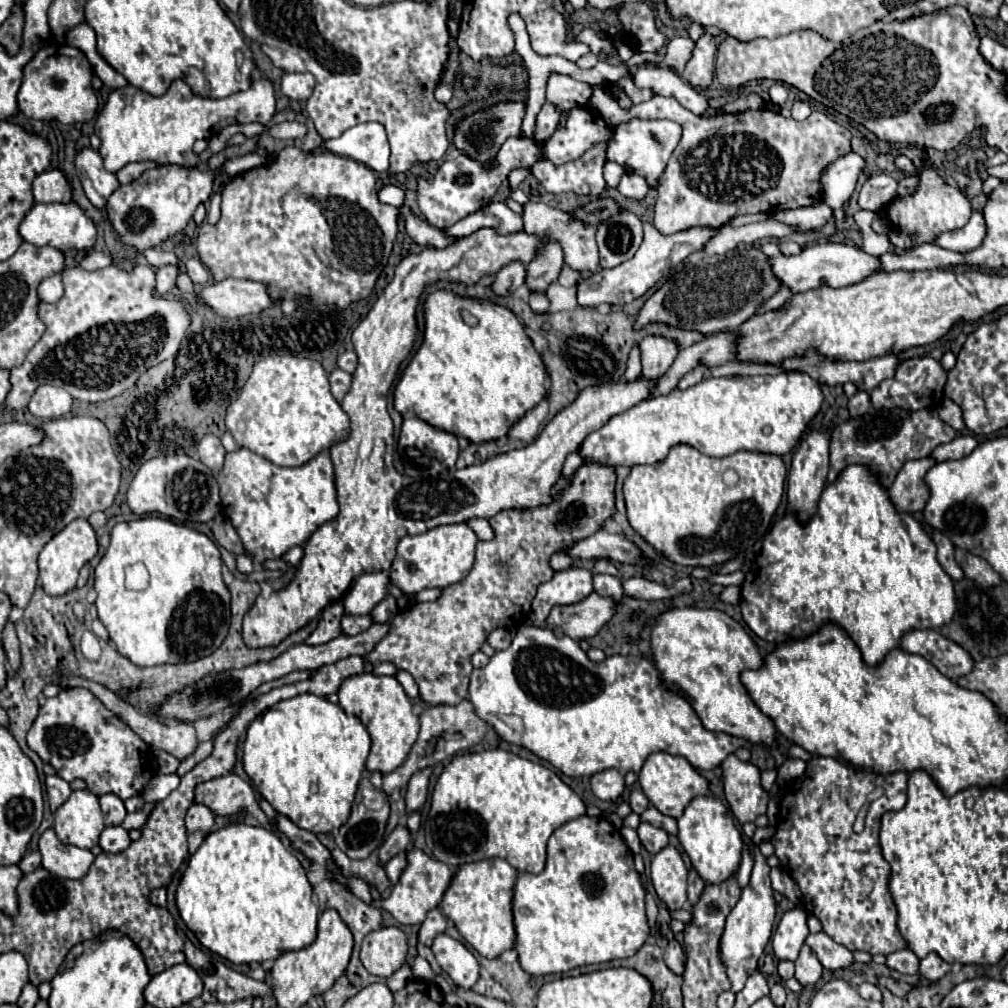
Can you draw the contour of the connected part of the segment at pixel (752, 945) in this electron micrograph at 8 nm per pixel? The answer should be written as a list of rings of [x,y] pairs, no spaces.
[[[758,851],[754,855],[756,863],[752,869],[750,883],[744,887],[742,897],[738,905],[730,911],[726,919],[726,929],[720,939],[720,957],[728,969],[728,977],[732,981],[732,991],[738,993],[744,989],[748,975],[756,969],[758,957],[764,953],[764,947],[772,935],[774,915],[776,915],[776,901],[774,901],[774,889],[770,881],[770,865],[766,863],[766,857]]]

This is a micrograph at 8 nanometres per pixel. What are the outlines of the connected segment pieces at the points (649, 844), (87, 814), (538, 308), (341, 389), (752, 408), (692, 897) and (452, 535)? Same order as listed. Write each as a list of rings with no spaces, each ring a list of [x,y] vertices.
[[[640,823],[638,837],[650,855],[660,853],[668,845],[668,833],[664,829],[650,825],[650,823]]]
[[[72,791],[68,801],[54,813],[54,831],[62,843],[92,849],[104,829],[104,815],[98,797],[88,791]]]
[[[530,293],[530,307],[534,313],[546,313],[548,311],[548,299],[544,297],[544,293]]]
[[[334,369],[332,373],[330,373],[330,389],[332,389],[332,395],[334,395],[334,399],[340,403],[342,401],[342,397],[346,395],[346,391],[350,389],[350,383],[352,383],[352,375],[350,373],[346,373],[346,371],[342,371],[342,369]]]
[[[780,373],[780,375],[754,375],[754,377],[718,377],[718,379],[702,379],[698,385],[688,389],[674,389],[668,395],[658,395],[646,401],[640,401],[632,409],[610,417],[610,421],[598,431],[590,433],[580,445],[580,457],[584,463],[598,463],[610,467],[634,467],[634,465],[654,465],[664,461],[670,447],[686,443],[696,447],[700,453],[708,457],[726,457],[734,455],[740,449],[758,451],[758,453],[774,453],[786,455],[792,451],[802,439],[808,423],[820,411],[822,391],[820,385],[808,373]]]
[[[692,867],[690,873],[688,873],[688,901],[690,901],[690,903],[696,903],[696,901],[698,901],[704,885],[706,885],[706,883],[702,881],[702,877],[698,877],[698,871]]]
[[[468,523],[440,525],[438,529],[430,529],[422,535],[404,537],[398,543],[398,555],[392,563],[390,579],[404,593],[418,593],[428,587],[444,589],[448,585],[462,581],[466,577],[466,573],[472,569],[476,545],[478,545],[478,537],[468,527]]]

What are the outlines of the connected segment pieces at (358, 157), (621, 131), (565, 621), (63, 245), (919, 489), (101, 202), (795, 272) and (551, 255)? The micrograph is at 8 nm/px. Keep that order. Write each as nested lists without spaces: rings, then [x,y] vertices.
[[[360,123],[344,131],[338,139],[324,141],[328,151],[336,155],[346,155],[354,161],[364,163],[372,171],[386,171],[390,147],[386,139],[386,131],[380,123]]]
[[[634,119],[634,121],[618,125],[614,129],[614,137],[608,143],[606,157],[608,157],[608,161],[616,161],[618,165],[622,165],[626,171],[632,171],[632,173],[644,177],[648,181],[648,185],[652,189],[656,189],[680,137],[682,137],[682,127],[674,121],[666,121],[666,119],[662,119],[662,121],[640,121],[640,119]]]
[[[590,593],[586,599],[574,605],[554,607],[548,617],[548,627],[562,631],[574,641],[582,641],[594,637],[614,617],[616,605],[618,603],[612,597]]]
[[[76,201],[50,203],[50,205],[34,203],[34,207],[30,209],[30,213],[26,215],[26,219],[20,225],[20,237],[26,243],[32,243],[36,247],[50,245],[50,247],[62,251],[64,255],[76,259],[76,257],[84,257],[88,251],[94,249],[94,245],[96,245],[96,225]]]
[[[926,457],[918,461],[908,461],[900,469],[896,481],[890,487],[890,499],[898,511],[916,513],[926,507],[926,501],[930,499],[930,489],[924,477],[926,471],[934,467],[934,463],[934,457]]]
[[[82,149],[76,155],[76,173],[82,181],[82,187],[86,191],[86,197],[90,199],[90,203],[98,211],[106,209],[106,201],[108,201],[110,193],[114,193],[114,189],[118,189],[120,183],[114,173],[104,169],[102,157],[98,155],[98,151]]]
[[[764,243],[760,249],[762,253],[766,253],[774,277],[782,283],[782,287],[790,289],[794,295],[822,287],[822,285],[828,285],[828,287],[854,285],[878,271],[878,257],[872,257],[858,247],[844,245],[844,243],[812,245],[812,247],[802,249],[802,253],[798,255],[784,255],[776,243]]]
[[[552,239],[544,241],[536,253],[536,257],[528,263],[526,285],[530,291],[546,291],[546,287],[558,279],[564,265],[562,245]]]

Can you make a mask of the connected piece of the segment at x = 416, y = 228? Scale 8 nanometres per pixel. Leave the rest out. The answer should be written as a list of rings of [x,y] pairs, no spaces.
[[[400,207],[400,213],[402,213],[404,219],[406,219],[406,231],[408,231],[408,235],[410,235],[418,245],[444,249],[444,247],[452,245],[454,241],[458,241],[458,237],[446,237],[444,231],[434,229],[434,227],[428,225],[426,221],[414,217],[406,207]]]

